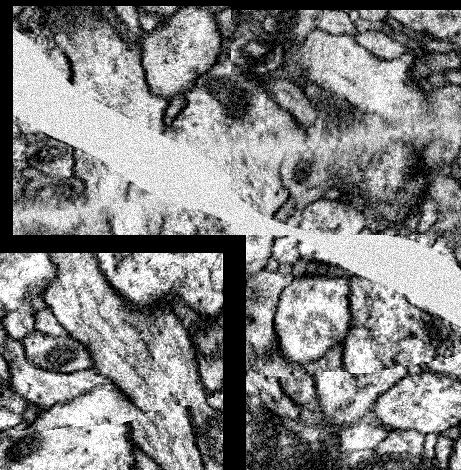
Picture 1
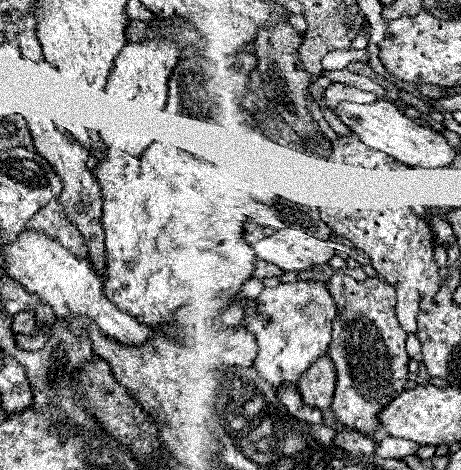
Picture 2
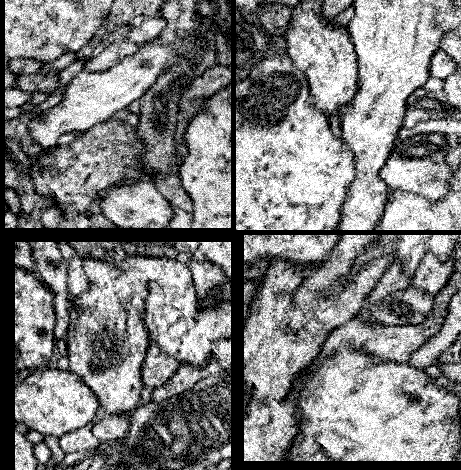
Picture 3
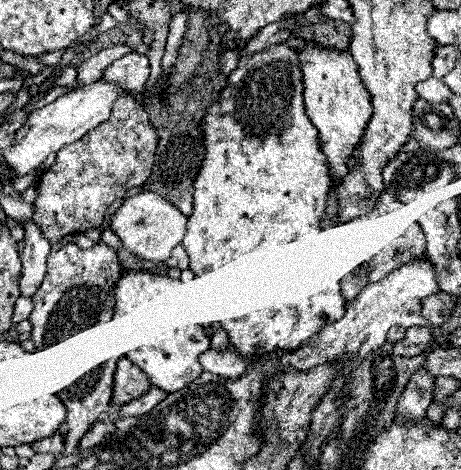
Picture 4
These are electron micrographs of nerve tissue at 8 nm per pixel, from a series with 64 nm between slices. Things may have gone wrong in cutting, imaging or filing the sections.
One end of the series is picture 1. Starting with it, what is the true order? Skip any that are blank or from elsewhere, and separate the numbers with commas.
1, 3, 2, 4

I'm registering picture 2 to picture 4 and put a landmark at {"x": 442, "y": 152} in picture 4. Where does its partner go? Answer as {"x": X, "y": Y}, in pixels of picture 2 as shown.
{"x": 2, "y": 155}

